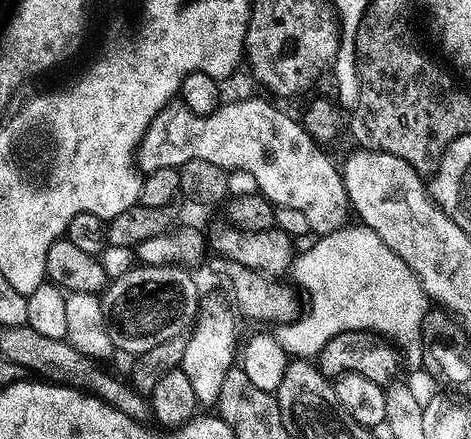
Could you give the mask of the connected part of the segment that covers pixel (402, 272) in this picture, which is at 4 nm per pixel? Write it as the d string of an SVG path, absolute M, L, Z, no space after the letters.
M347 226L336 230L327 236L319 236L311 248L297 253L292 265L293 283L303 293L310 295L310 309L305 309L291 324L281 325L276 337L280 346L290 358L317 358L324 346L336 334L345 332L374 332L384 336L400 353L401 359L410 368L418 368L424 364L424 349L422 347L423 320L428 311L428 297L414 272L398 257L380 237L365 226Z

